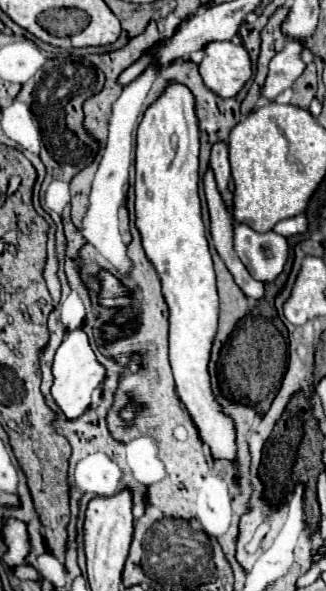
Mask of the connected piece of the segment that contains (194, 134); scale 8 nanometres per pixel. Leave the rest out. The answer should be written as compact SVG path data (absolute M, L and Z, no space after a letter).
M169 84L159 100L155 100L139 124L137 130L137 178L135 178L135 212L137 212L137 228L143 236L143 248L147 258L157 268L163 294L169 306L169 360L175 376L175 386L179 396L187 406L187 414L195 422L199 442L209 446L213 460L237 460L237 432L235 422L229 414L225 414L217 402L217 396L211 388L209 376L209 360L211 346L217 334L217 318L219 318L219 298L215 288L215 272L213 262L205 238L205 226L201 220L199 206L199 132L197 118L193 116L193 94L183 84Z

